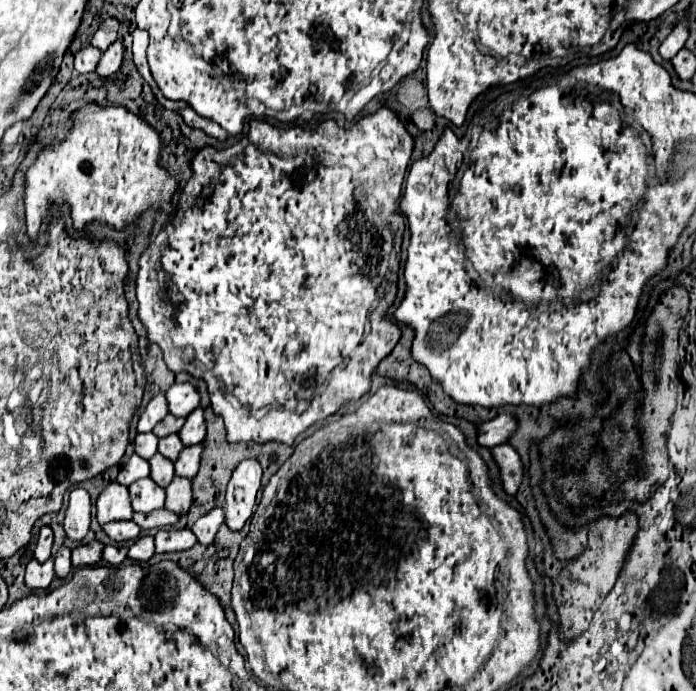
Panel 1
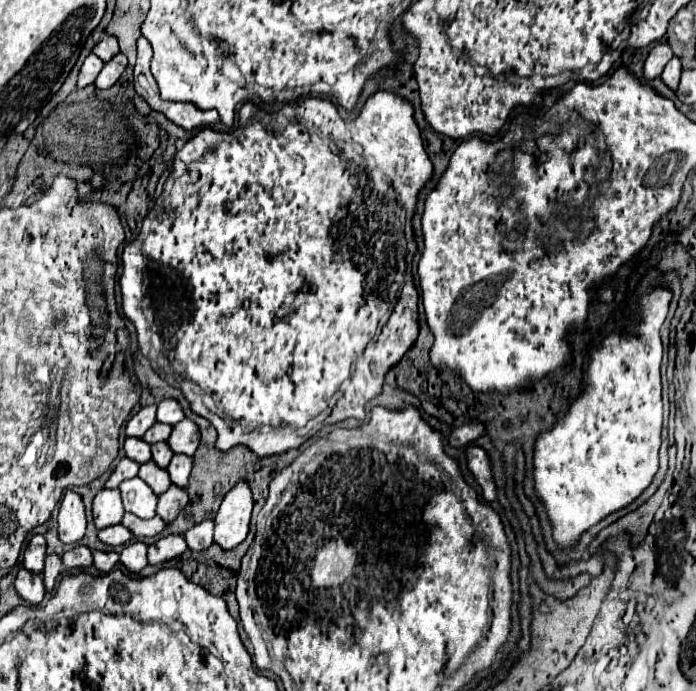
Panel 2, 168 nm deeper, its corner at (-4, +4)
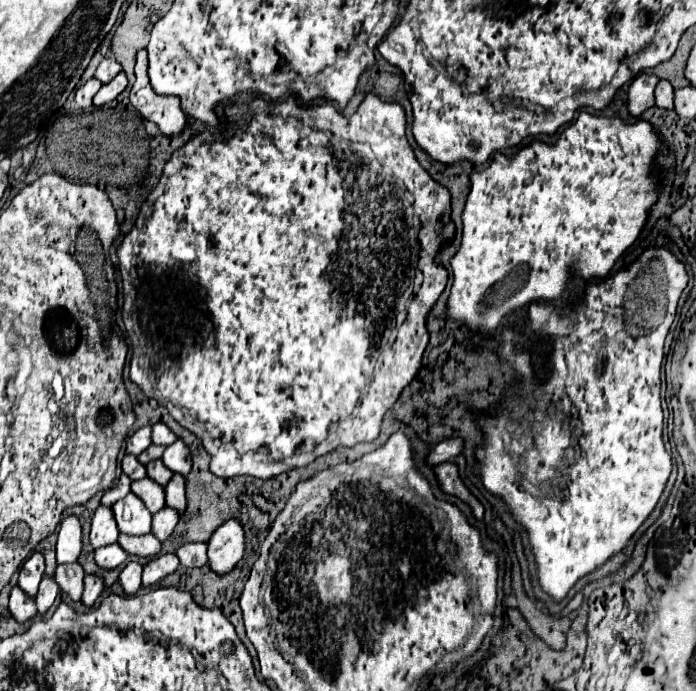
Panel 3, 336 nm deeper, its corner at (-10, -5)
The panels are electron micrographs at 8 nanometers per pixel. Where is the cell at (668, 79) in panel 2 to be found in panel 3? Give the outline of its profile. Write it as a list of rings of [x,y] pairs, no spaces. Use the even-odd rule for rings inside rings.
[[[660,80],[656,86],[656,106],[660,106],[660,108],[674,106],[674,88],[668,80]]]

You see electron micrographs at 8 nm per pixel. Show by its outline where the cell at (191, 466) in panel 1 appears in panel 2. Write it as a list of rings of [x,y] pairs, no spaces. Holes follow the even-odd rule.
[[[174,455],[172,461],[170,461],[170,465],[166,467],[172,483],[178,485],[178,487],[186,487],[190,469],[192,469],[192,459],[186,457],[186,455]]]

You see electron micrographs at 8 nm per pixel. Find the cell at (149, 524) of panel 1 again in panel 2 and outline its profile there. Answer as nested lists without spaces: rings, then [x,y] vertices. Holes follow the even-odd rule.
[[[128,513],[122,517],[122,525],[126,525],[126,529],[130,529],[136,539],[156,537],[166,527],[166,523],[158,519],[158,515],[152,519],[138,519],[136,515],[128,515]]]

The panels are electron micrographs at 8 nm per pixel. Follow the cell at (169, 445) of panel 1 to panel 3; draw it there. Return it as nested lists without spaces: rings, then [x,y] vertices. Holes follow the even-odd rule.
[[[152,460],[152,462],[146,464],[146,468],[148,468],[148,476],[162,486],[166,486],[168,480],[172,478],[172,472],[168,472],[168,468],[164,466],[162,460]]]

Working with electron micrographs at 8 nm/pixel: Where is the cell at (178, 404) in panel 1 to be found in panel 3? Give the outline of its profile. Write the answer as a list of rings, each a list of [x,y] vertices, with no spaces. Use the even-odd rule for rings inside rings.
[[[158,422],[152,426],[152,442],[154,444],[164,444],[164,446],[170,446],[172,442],[176,442],[178,436],[164,424],[164,422]]]

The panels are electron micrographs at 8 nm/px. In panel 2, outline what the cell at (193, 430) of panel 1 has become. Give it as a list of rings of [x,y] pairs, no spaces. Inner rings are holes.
[[[182,419],[178,425],[174,425],[170,437],[168,437],[168,447],[172,449],[172,453],[182,453],[192,457],[196,447],[198,447],[198,427],[194,421],[190,419]]]

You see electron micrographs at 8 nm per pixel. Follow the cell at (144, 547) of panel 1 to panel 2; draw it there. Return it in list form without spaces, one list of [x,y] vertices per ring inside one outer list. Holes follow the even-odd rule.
[[[134,541],[134,543],[126,545],[122,549],[122,553],[120,553],[120,563],[132,573],[142,571],[146,567],[146,563],[148,563],[146,561],[146,549],[148,547],[144,543],[140,543],[140,541]]]

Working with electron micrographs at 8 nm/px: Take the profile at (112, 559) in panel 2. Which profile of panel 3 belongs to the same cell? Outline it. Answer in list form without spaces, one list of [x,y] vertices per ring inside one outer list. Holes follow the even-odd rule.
[[[88,574],[84,578],[84,594],[82,594],[82,602],[86,606],[92,606],[104,592],[104,578],[96,576],[96,574]]]

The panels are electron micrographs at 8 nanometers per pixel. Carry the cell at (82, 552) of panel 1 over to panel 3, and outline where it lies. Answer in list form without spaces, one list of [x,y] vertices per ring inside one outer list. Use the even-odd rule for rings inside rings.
[[[74,562],[74,564],[60,564],[56,568],[56,574],[54,574],[60,590],[66,592],[72,600],[80,600],[80,596],[84,592],[84,588],[82,588],[84,576],[86,576],[84,568],[78,562]]]

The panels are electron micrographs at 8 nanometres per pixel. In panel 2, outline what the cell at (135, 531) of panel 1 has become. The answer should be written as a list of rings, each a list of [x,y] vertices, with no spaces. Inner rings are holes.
[[[112,525],[112,527],[106,527],[102,531],[98,531],[98,539],[104,543],[104,545],[110,545],[110,547],[118,547],[118,545],[126,545],[132,541],[132,533],[122,527],[122,525]]]

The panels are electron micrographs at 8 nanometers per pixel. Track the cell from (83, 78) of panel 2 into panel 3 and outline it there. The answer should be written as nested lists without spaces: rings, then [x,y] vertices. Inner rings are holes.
[[[90,78],[84,86],[78,88],[76,98],[74,98],[76,104],[78,104],[80,108],[88,108],[88,106],[92,106],[92,98],[94,98],[94,94],[96,94],[100,88],[102,88],[102,82],[96,80],[96,78]]]

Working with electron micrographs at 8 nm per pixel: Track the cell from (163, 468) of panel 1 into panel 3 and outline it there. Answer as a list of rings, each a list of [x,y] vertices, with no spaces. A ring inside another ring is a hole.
[[[144,478],[144,480],[136,480],[132,482],[132,492],[138,494],[146,508],[154,514],[158,510],[162,510],[166,506],[166,492],[164,492],[164,486],[156,484],[152,478]]]

